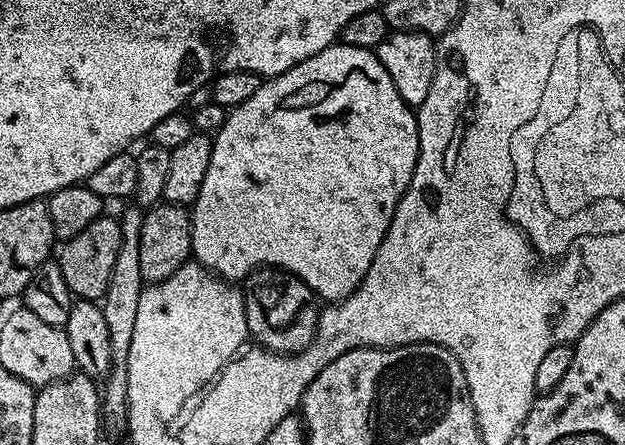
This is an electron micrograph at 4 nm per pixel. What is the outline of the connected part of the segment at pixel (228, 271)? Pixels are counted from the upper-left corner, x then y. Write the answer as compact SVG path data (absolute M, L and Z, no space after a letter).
M344 44L323 48L323 52L295 64L295 68L287 68L287 72L266 77L249 99L226 113L223 128L219 128L213 138L211 164L207 164L203 188L199 188L199 196L191 207L192 257L205 269L226 280L244 280L254 270L262 268L286 270L300 282L306 282L318 299L326 298L324 301L329 304L342 302L355 292L355 288L367 276L371 260L375 260L375 252L379 244L383 244L387 228L395 216L395 208L411 184L418 160L419 128L414 107L408 106L403 96L399 96L391 76L387 76L387 68L383 68L376 53Z

